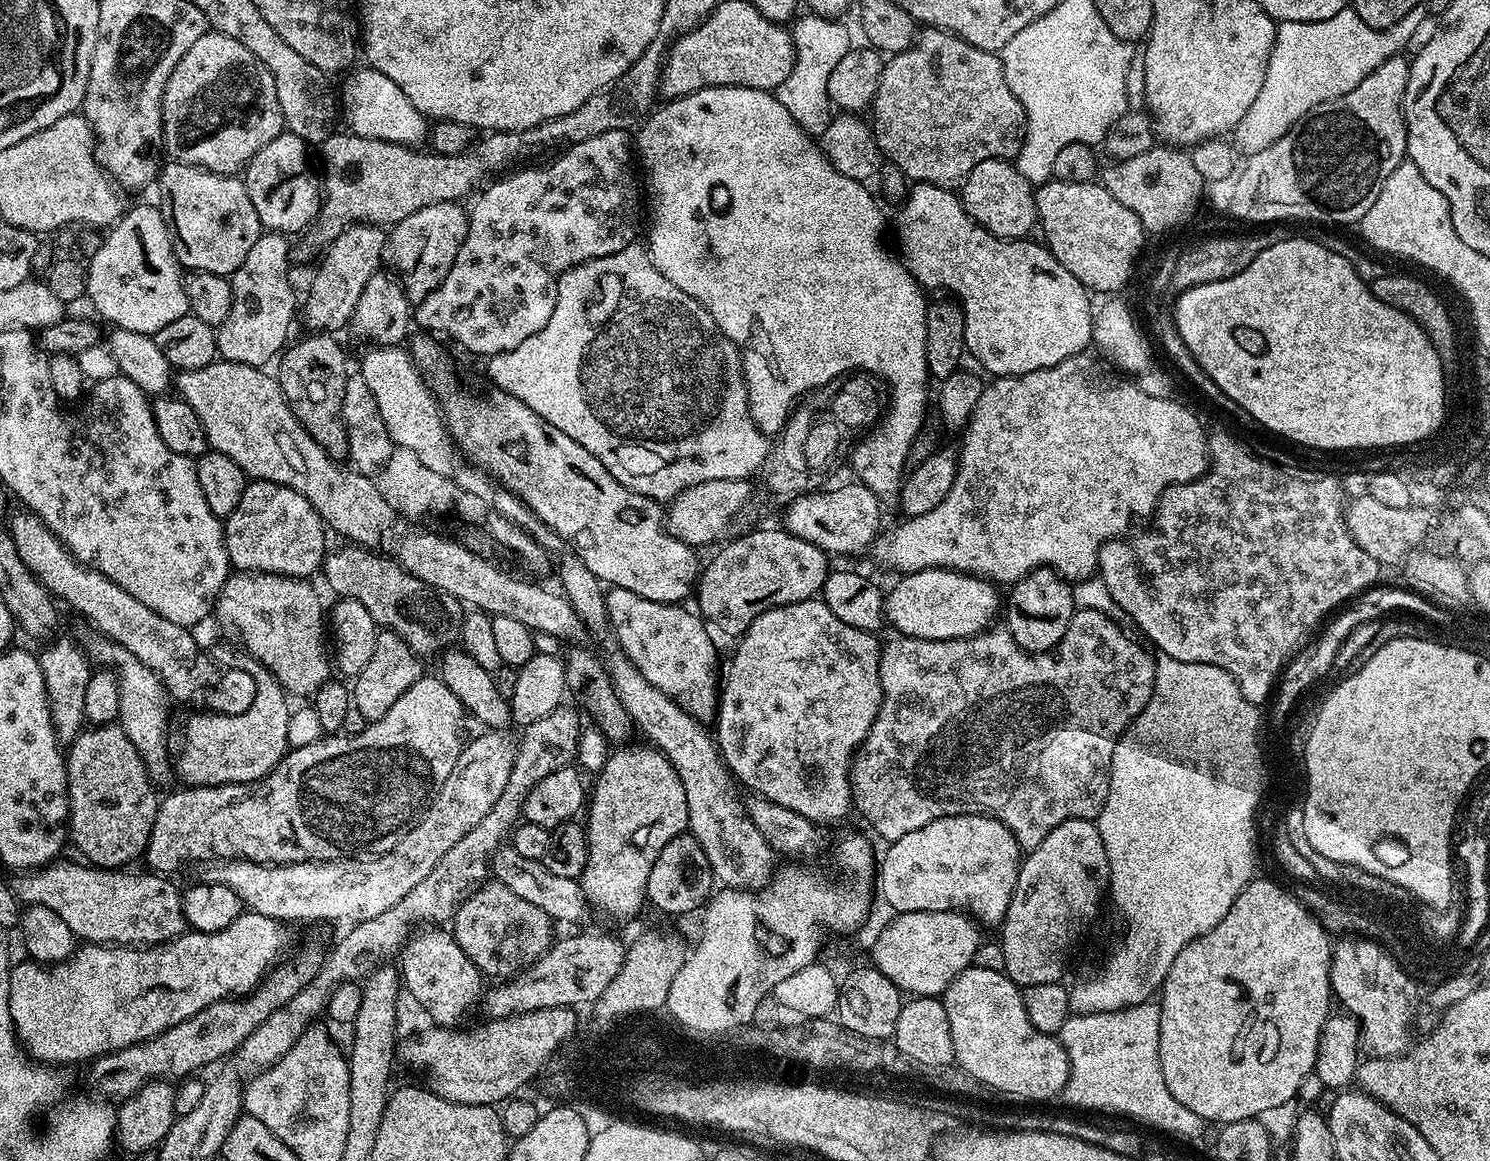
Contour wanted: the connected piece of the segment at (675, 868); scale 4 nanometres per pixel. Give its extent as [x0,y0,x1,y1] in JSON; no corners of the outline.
[648,834,714,916]

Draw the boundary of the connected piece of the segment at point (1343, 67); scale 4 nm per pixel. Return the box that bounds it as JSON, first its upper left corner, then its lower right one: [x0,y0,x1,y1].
[1230,7,1426,158]

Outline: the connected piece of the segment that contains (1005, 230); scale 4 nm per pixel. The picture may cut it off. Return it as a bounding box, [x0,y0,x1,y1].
[958,160,1037,240]

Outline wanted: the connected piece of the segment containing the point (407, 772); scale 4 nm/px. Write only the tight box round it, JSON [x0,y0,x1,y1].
[143,674,466,874]

